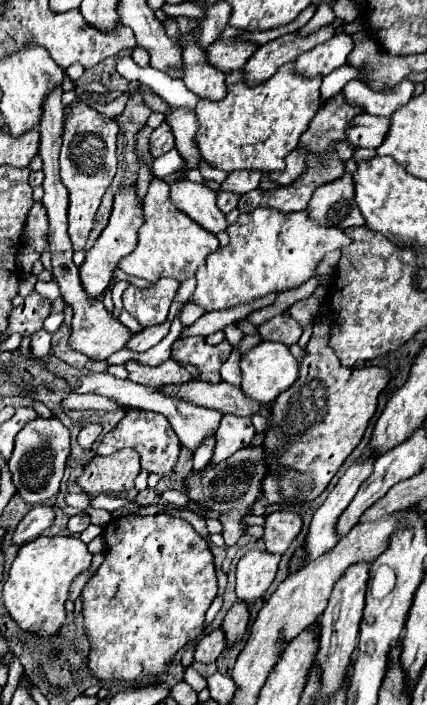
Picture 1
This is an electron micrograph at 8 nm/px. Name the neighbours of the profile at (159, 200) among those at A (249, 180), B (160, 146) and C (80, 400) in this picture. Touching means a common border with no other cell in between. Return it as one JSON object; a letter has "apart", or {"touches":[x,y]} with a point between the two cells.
{"A":"apart","B":"apart","C":"apart"}

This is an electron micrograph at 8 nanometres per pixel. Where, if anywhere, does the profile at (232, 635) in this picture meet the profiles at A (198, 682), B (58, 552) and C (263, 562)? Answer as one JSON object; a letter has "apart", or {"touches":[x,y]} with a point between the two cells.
{"A":"apart","B":"apart","C":{"touches":[244,601]}}

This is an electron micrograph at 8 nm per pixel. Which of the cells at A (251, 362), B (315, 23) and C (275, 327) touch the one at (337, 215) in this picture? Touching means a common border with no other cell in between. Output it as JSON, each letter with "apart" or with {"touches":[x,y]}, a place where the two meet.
{"A":"apart","B":"apart","C":"apart"}

